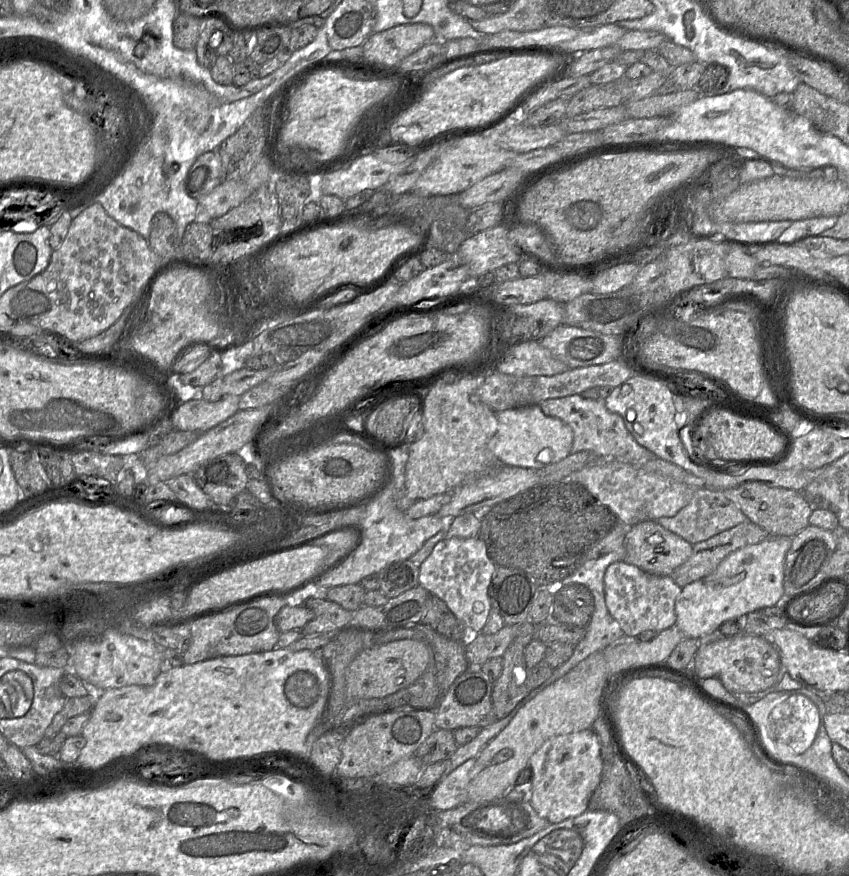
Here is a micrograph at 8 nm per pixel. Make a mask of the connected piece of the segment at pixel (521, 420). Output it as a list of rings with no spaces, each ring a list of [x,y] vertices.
[[[539,405],[504,410],[496,415],[498,429],[488,448],[502,465],[539,470],[571,454],[572,429],[560,419],[546,416]]]

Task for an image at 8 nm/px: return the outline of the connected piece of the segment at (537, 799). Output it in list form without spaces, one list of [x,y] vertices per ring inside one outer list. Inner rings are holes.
[[[586,729],[550,738],[531,756],[529,767],[533,780],[528,800],[538,815],[550,824],[577,817],[588,810],[590,797],[602,778],[603,760],[598,736],[592,729]]]

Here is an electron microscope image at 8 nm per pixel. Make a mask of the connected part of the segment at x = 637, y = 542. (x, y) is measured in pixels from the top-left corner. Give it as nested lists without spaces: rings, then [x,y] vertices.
[[[656,520],[642,521],[629,528],[624,540],[624,561],[653,575],[670,575],[692,554],[692,544],[662,527]]]

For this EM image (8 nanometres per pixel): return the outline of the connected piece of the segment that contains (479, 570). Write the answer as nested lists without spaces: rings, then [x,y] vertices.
[[[446,538],[438,542],[419,567],[418,583],[429,593],[443,600],[454,615],[462,621],[469,634],[479,634],[485,626],[492,606],[488,587],[496,570],[485,543],[472,538]]]

